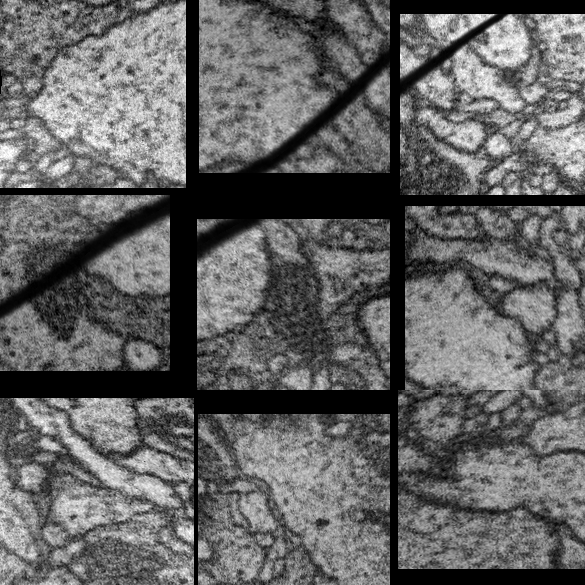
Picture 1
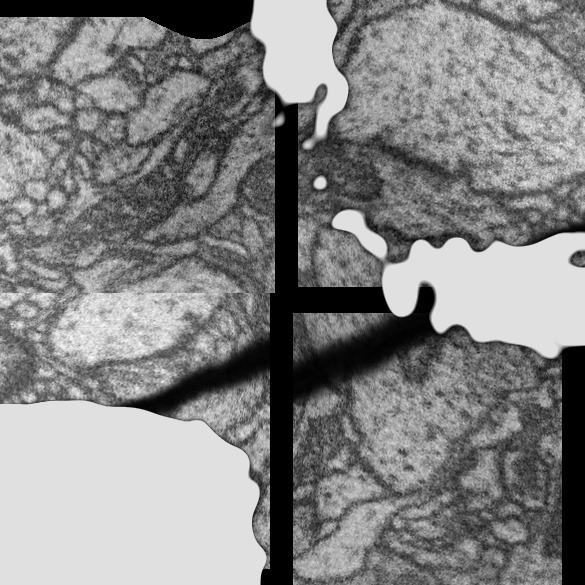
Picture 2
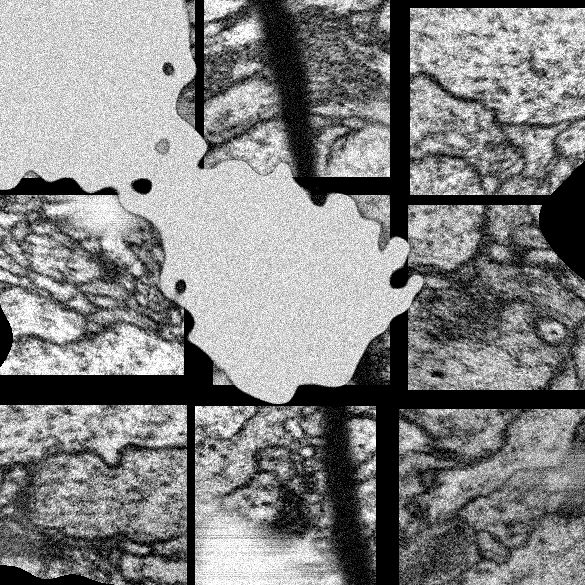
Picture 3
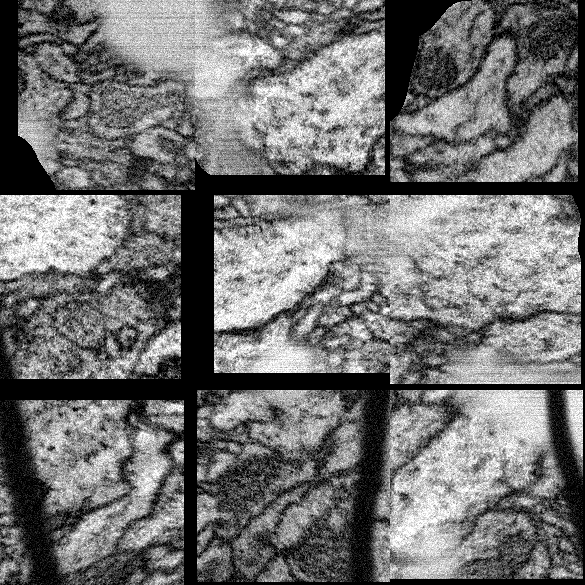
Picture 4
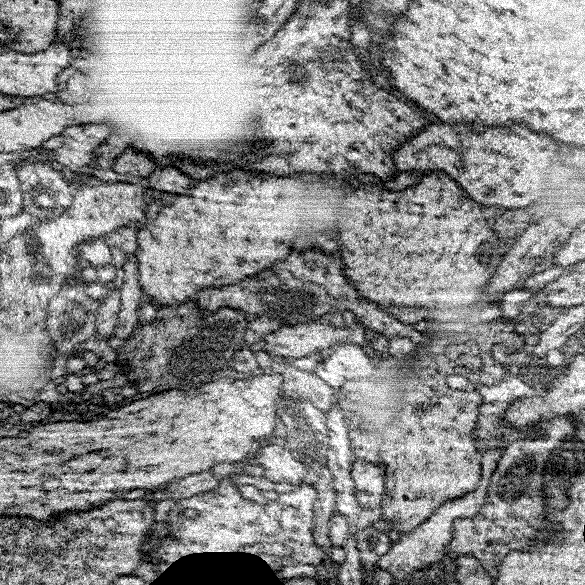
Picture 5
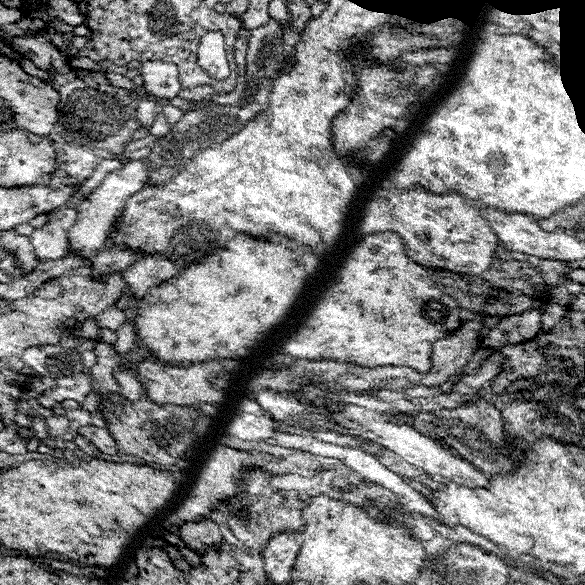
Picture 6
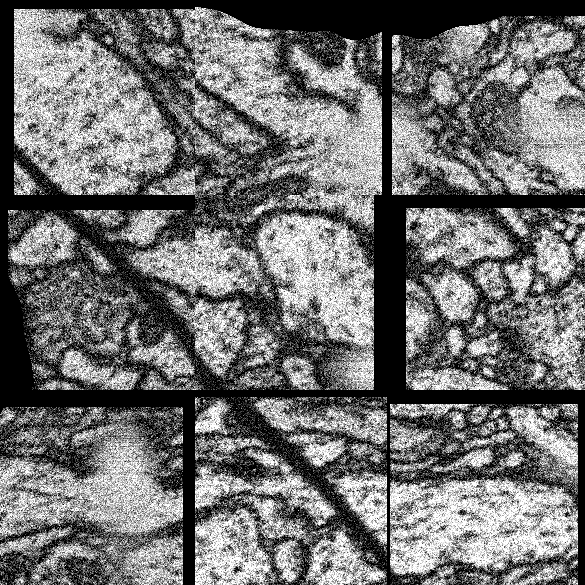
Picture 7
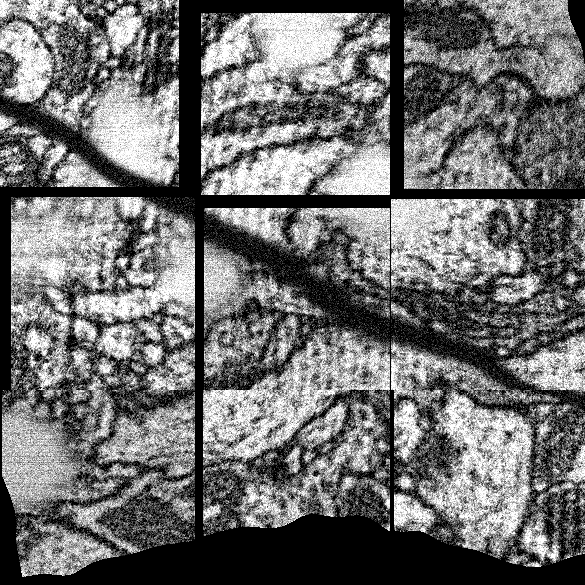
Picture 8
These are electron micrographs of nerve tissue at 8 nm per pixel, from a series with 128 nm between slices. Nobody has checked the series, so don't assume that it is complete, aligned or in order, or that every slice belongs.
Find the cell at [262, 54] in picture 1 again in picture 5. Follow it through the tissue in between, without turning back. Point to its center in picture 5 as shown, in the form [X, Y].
[504, 51]

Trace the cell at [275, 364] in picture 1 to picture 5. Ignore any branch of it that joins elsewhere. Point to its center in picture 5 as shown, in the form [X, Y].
[291, 343]

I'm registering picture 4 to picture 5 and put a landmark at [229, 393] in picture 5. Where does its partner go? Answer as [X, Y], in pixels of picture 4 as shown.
[323, 225]

